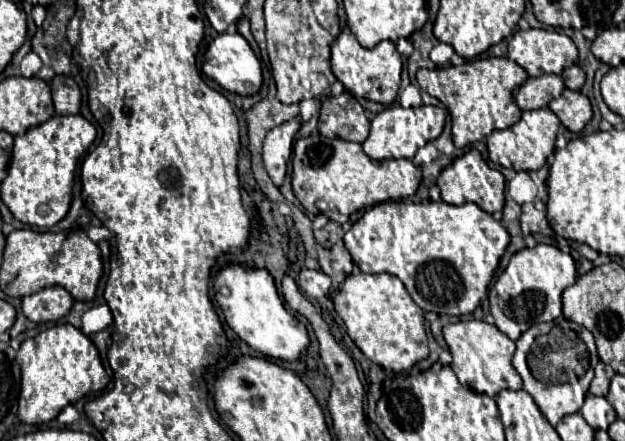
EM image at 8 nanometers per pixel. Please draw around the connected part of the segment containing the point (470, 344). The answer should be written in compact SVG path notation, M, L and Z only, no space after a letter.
M463 319L445 325L443 337L453 355L451 369L459 377L459 383L467 385L477 393L487 393L491 397L495 397L503 389L521 389L521 377L511 365L515 343L505 333L501 333L495 325L479 319Z

